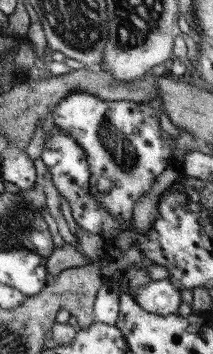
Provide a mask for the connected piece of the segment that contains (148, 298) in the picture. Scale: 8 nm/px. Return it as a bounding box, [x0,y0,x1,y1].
[131,278,181,315]

